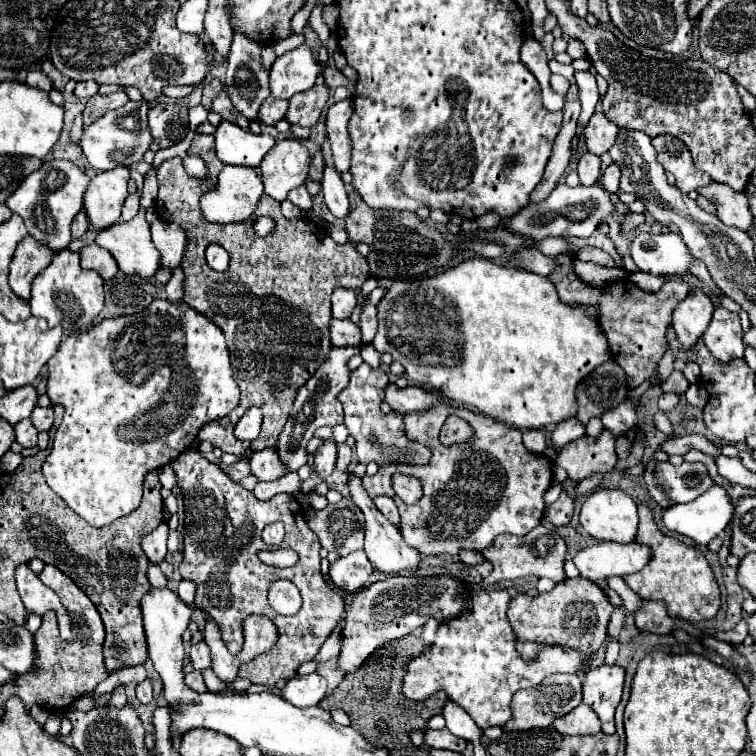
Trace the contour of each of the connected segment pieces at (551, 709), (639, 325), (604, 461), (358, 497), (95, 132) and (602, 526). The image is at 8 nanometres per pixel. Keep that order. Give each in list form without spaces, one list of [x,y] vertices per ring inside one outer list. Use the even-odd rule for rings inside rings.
[[[564,673],[550,675],[540,685],[518,691],[512,697],[512,717],[504,725],[504,731],[528,731],[528,729],[536,729],[536,727],[548,727],[558,717],[564,717],[580,703],[582,703],[582,681],[578,675],[564,675]]]
[[[570,255],[556,257],[556,263],[558,263],[558,269],[548,279],[556,285],[558,295],[566,305],[570,307],[572,305],[576,307],[594,305],[598,309],[598,321],[610,341],[612,359],[616,359],[616,363],[626,371],[628,385],[636,389],[644,381],[654,381],[658,363],[664,357],[664,351],[668,349],[666,331],[670,327],[672,313],[676,305],[688,295],[690,285],[684,281],[670,279],[664,283],[664,287],[658,293],[646,293],[638,289],[634,283],[630,283],[628,279],[610,283],[606,287],[590,287],[576,277]]]
[[[602,431],[596,439],[584,435],[568,443],[556,457],[556,465],[564,467],[574,483],[580,483],[594,473],[610,473],[616,461],[614,435],[608,431]]]
[[[350,477],[350,497],[354,499],[354,503],[362,509],[364,517],[366,517],[366,541],[364,541],[364,553],[368,557],[368,561],[372,563],[374,569],[386,573],[386,575],[398,575],[400,571],[406,569],[416,569],[420,565],[420,553],[416,549],[412,549],[410,545],[404,543],[404,539],[400,537],[400,531],[396,525],[388,523],[386,517],[382,517],[382,513],[376,509],[374,501],[368,497],[368,493],[364,493],[362,481],[358,477]]]
[[[128,101],[124,107],[120,107],[116,111],[108,111],[96,123],[84,127],[82,153],[86,155],[88,163],[96,171],[110,171],[114,167],[130,167],[130,165],[142,161],[144,153],[152,145],[152,135],[148,129],[146,111],[148,111],[146,101],[140,101],[140,103]]]
[[[600,489],[584,499],[580,525],[596,539],[632,543],[638,531],[636,503],[620,489]]]

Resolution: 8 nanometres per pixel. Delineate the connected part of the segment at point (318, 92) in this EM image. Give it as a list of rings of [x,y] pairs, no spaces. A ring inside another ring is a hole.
[[[314,85],[308,91],[296,93],[290,99],[290,107],[286,113],[286,121],[290,125],[300,127],[314,127],[320,119],[320,113],[330,97],[330,89],[326,85]]]

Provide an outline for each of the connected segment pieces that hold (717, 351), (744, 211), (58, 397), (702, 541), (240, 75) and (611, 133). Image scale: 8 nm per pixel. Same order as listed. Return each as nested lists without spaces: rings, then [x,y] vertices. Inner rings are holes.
[[[718,307],[702,339],[706,347],[712,351],[712,355],[724,363],[736,357],[744,357],[742,327],[740,327],[738,313]]]
[[[712,183],[708,187],[702,187],[700,195],[710,199],[716,205],[718,219],[724,225],[732,225],[732,227],[738,227],[742,231],[748,231],[752,227],[754,215],[750,213],[748,197],[744,193],[736,193],[728,185]]]
[[[156,299],[152,301],[142,313],[136,315],[126,315],[126,317],[114,317],[114,319],[104,319],[98,325],[90,327],[88,331],[74,333],[70,335],[60,347],[58,353],[48,361],[48,397],[52,399],[54,405],[64,405],[66,413],[64,419],[58,427],[58,433],[52,443],[52,451],[42,467],[46,483],[52,487],[54,493],[58,493],[72,511],[76,511],[82,519],[86,519],[94,527],[104,527],[128,513],[132,513],[142,499],[142,481],[144,475],[152,469],[160,469],[174,461],[180,453],[184,453],[188,447],[194,445],[196,433],[200,427],[208,421],[216,421],[226,417],[232,409],[236,409],[240,401],[240,389],[238,383],[234,381],[234,371],[230,365],[230,353],[224,341],[224,333],[220,333],[220,327],[216,327],[208,317],[202,313],[196,313],[188,305],[174,305],[168,299]]]
[[[714,485],[690,503],[664,509],[662,521],[670,531],[694,539],[698,545],[708,545],[718,537],[734,515],[734,505],[722,485]]]
[[[234,33],[234,41],[232,41],[230,57],[228,57],[228,71],[226,71],[226,91],[230,95],[234,109],[250,121],[258,119],[258,109],[264,103],[264,99],[270,95],[268,71],[264,69],[262,59],[260,59],[260,45],[244,37],[242,33]]]
[[[594,113],[584,129],[588,151],[594,155],[602,155],[602,153],[610,151],[618,133],[620,133],[618,125],[612,125],[612,121],[608,121],[604,117],[604,113]]]

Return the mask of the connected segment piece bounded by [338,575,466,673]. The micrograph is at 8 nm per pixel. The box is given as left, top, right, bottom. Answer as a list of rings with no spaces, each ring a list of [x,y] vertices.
[[[448,575],[438,577],[388,577],[384,581],[372,583],[366,589],[350,593],[344,597],[344,617],[342,617],[342,647],[338,653],[338,669],[344,673],[356,671],[366,657],[380,645],[410,635],[414,629],[422,627],[428,617],[446,621],[458,617],[464,609],[466,591],[458,593],[458,579]]]

